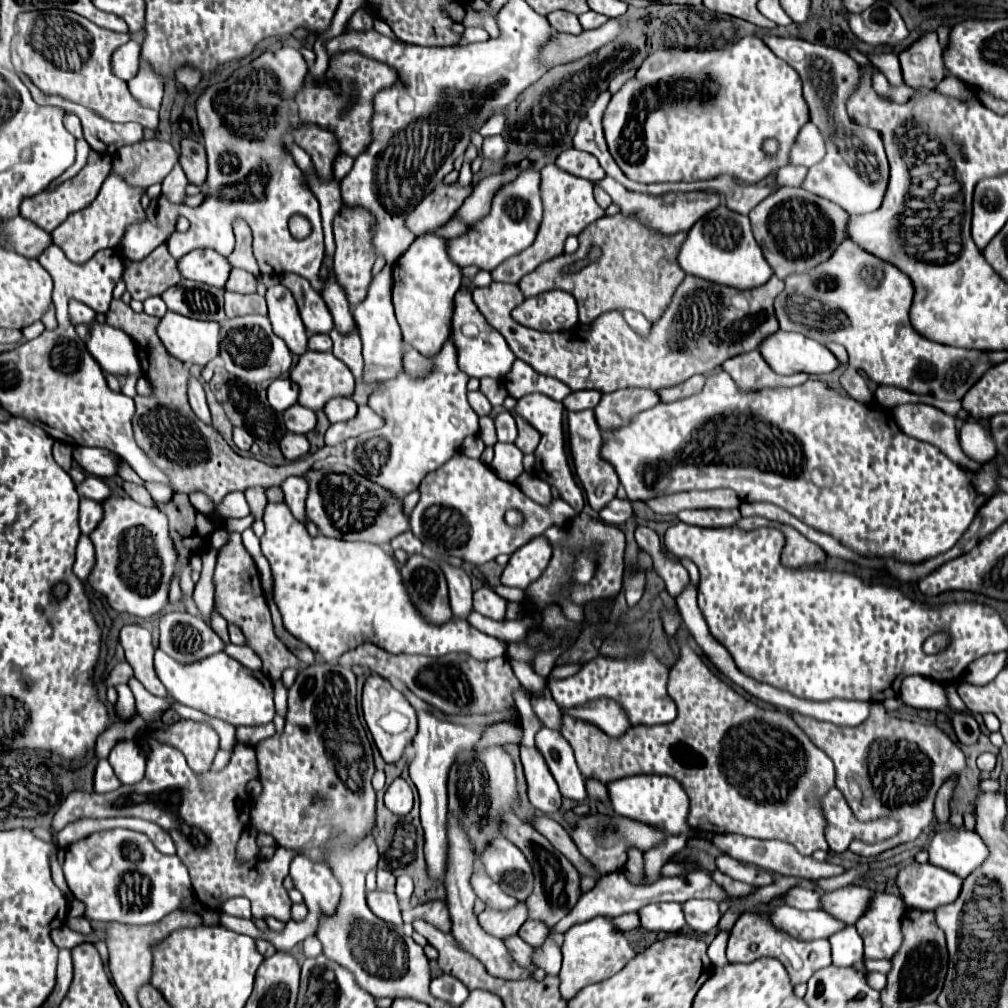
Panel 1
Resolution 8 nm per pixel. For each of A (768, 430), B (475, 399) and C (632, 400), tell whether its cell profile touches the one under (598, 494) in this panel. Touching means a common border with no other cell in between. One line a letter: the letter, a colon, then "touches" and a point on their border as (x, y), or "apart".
A: touches (603, 457)
B: apart
C: touches (596, 422)

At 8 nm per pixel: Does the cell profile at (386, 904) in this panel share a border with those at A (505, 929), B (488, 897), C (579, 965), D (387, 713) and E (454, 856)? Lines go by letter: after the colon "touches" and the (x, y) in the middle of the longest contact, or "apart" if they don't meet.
A: apart
B: apart
C: apart
D: apart
E: apart

